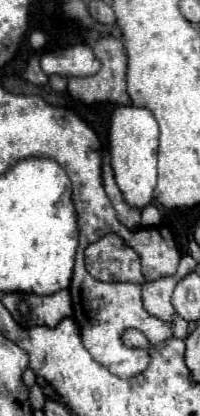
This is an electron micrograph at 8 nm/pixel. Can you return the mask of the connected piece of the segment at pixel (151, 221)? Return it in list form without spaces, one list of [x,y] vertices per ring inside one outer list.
[[[153,204],[145,206],[141,210],[141,224],[143,226],[157,226],[157,224],[161,224],[161,212],[159,212],[159,208],[153,206]]]

